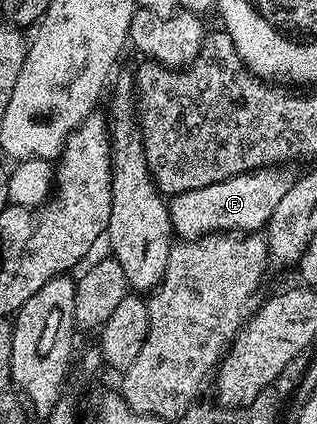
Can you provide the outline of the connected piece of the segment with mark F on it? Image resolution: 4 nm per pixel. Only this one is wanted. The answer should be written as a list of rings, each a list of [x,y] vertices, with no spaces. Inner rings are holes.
[[[264,167],[215,185],[203,185],[203,189],[191,189],[182,195],[174,195],[168,200],[174,236],[184,241],[218,233],[260,232],[268,227],[271,213],[275,213],[287,189],[291,189],[294,178],[294,172],[289,172],[289,169]]]

